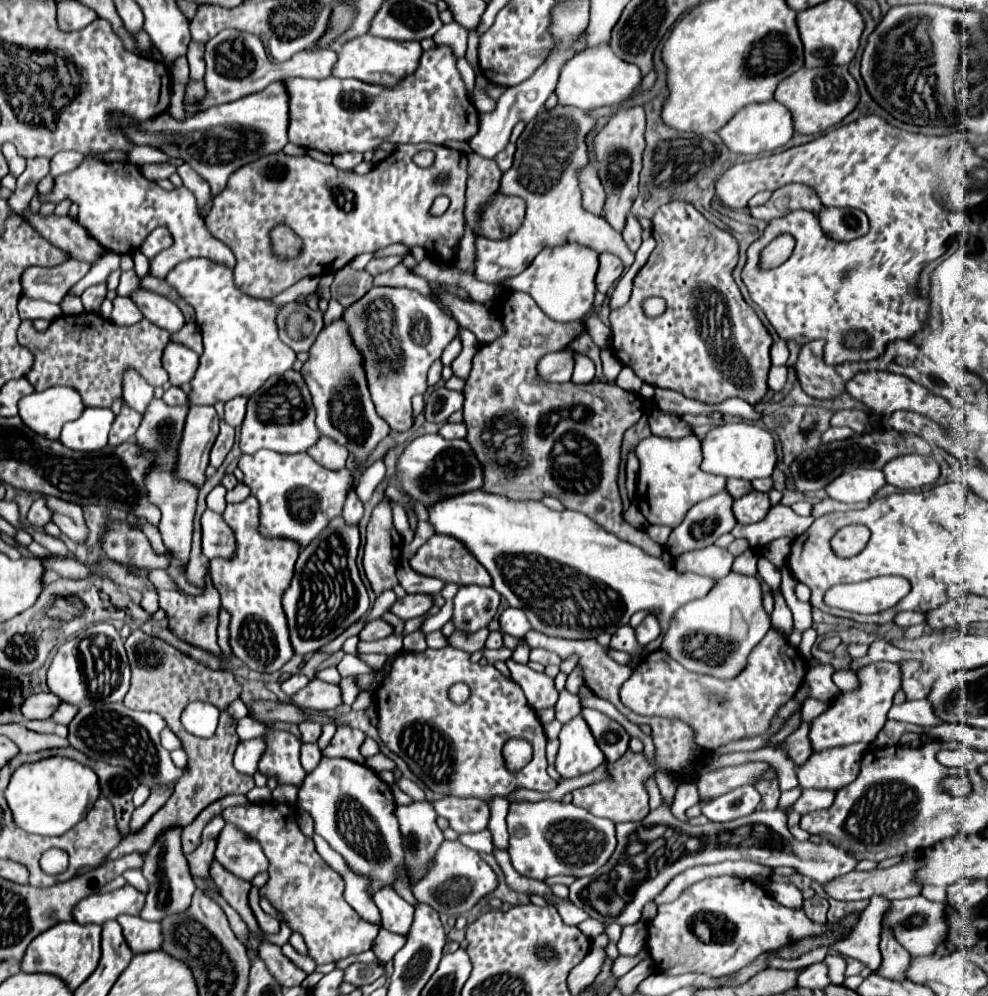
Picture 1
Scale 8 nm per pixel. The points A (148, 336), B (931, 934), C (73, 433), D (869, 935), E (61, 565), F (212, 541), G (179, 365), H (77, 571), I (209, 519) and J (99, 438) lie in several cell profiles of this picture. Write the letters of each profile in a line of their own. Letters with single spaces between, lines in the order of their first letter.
A
B
C J
D
E H
F I
G

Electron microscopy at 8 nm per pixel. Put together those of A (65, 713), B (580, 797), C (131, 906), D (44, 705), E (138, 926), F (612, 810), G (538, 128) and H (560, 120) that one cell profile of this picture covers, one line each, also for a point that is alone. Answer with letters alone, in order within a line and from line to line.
A
B F
C
D
E
G H

